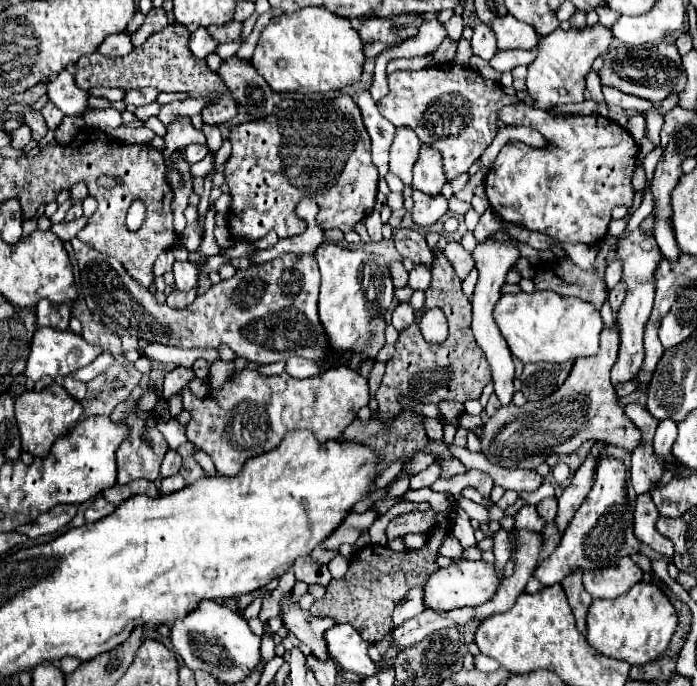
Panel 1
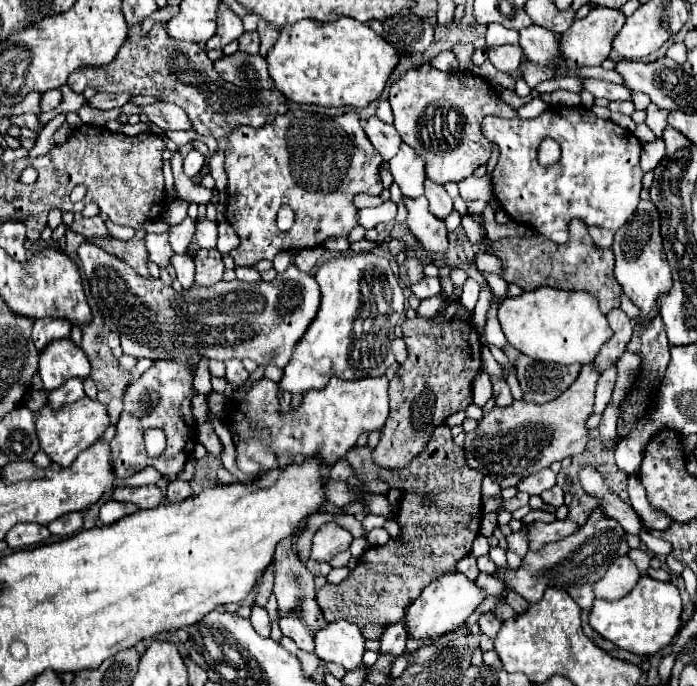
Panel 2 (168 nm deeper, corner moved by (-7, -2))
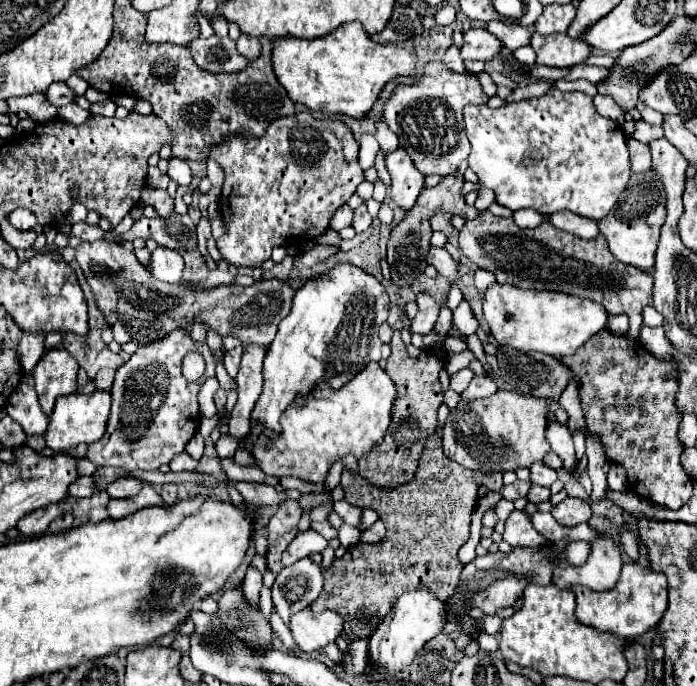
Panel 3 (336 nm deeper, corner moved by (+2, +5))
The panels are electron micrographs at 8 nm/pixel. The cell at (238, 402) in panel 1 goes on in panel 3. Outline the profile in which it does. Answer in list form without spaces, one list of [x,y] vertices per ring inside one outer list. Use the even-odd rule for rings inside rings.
[[[369,363],[339,391],[319,383],[309,397],[289,405],[280,419],[281,435],[269,437],[267,443],[255,443],[251,455],[257,459],[257,467],[269,475],[295,475],[311,483],[323,483],[335,461],[341,461],[349,453],[361,459],[383,441],[391,425],[395,399],[397,389],[391,377],[377,363]]]

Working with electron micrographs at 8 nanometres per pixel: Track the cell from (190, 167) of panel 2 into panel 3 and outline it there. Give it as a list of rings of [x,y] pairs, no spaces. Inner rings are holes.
[[[173,157],[171,161],[169,161],[169,171],[167,171],[167,175],[175,181],[175,183],[179,183],[179,185],[189,185],[191,183],[191,169],[189,169],[189,165],[187,165],[187,161],[181,161],[181,159],[177,159],[177,157]]]

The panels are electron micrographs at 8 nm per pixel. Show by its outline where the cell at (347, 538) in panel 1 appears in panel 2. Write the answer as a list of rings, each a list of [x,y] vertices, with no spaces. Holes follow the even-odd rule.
[[[330,520],[314,534],[312,558],[320,562],[322,560],[330,562],[338,552],[344,552],[350,546],[350,542],[352,542],[352,534],[346,528],[338,526],[334,520]]]

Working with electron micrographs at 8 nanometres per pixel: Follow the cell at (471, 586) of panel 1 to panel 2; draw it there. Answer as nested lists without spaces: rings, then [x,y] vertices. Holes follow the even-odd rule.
[[[460,572],[444,574],[432,580],[420,594],[418,600],[412,602],[406,614],[406,630],[414,638],[430,638],[448,630],[454,630],[458,624],[466,622],[466,618],[486,600],[486,590],[480,588],[474,580]]]

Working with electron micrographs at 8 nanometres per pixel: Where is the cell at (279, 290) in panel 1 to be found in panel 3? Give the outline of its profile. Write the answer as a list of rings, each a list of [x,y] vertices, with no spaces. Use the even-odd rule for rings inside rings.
[[[105,241],[81,243],[75,249],[75,259],[83,269],[117,343],[135,341],[139,345],[147,345],[149,341],[157,341],[177,327],[189,327],[195,321],[205,321],[221,335],[233,333],[241,341],[269,347],[277,333],[277,325],[289,313],[295,295],[287,283],[277,279],[263,279],[251,287],[223,285],[199,291],[189,289],[185,283],[169,285],[149,275],[137,257],[123,245],[111,245]]]

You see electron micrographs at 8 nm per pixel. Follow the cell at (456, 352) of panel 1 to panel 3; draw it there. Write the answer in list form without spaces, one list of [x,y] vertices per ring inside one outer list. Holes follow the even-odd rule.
[[[399,331],[393,333],[389,345],[391,355],[387,359],[385,371],[397,385],[393,421],[385,433],[383,443],[359,461],[361,477],[365,477],[367,483],[375,487],[397,487],[409,483],[415,477],[417,461],[425,447],[425,441],[437,429],[437,407],[443,403],[443,389],[439,383],[439,371],[443,367],[443,361],[439,361],[435,351],[423,351],[423,355],[417,361],[411,359],[405,351],[405,343],[401,341]]]

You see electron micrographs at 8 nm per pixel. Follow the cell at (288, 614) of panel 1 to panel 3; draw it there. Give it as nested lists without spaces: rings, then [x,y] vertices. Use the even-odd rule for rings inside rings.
[[[285,499],[277,513],[271,517],[267,529],[269,529],[269,555],[267,555],[267,567],[273,573],[279,573],[283,569],[281,565],[281,553],[287,549],[287,545],[297,535],[297,523],[301,519],[301,505],[293,499]]]

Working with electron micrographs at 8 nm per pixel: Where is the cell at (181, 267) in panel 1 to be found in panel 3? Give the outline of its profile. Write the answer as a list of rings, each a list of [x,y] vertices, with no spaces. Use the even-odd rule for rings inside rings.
[[[159,247],[151,253],[149,265],[145,267],[149,273],[165,283],[179,283],[183,275],[183,257],[167,247]]]

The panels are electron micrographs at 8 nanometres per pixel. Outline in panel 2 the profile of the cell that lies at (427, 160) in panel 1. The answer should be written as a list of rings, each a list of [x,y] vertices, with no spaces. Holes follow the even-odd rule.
[[[426,180],[424,188],[426,188],[426,198],[430,202],[430,212],[444,220],[452,212],[452,198],[444,190],[444,184],[434,184],[434,180]]]

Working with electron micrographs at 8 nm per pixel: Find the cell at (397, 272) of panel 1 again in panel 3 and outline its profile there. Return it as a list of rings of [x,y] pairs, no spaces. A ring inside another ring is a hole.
[[[455,171],[451,175],[445,175],[437,187],[433,189],[423,189],[421,195],[417,197],[415,205],[405,213],[405,217],[393,227],[391,231],[391,237],[389,237],[389,243],[387,243],[387,263],[391,267],[391,281],[397,285],[397,287],[409,287],[421,273],[423,269],[427,267],[425,263],[425,257],[427,257],[427,251],[429,251],[429,239],[431,239],[431,223],[429,219],[433,217],[433,213],[437,211],[445,211],[445,213],[459,213],[463,219],[473,219],[477,217],[477,209],[473,205],[467,205],[465,203],[465,197],[461,193],[461,187],[465,183],[465,177]]]

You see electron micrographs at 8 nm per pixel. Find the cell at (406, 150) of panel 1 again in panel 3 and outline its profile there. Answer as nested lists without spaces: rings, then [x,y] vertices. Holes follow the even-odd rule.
[[[401,147],[385,157],[385,165],[391,175],[391,199],[407,211],[415,205],[415,199],[423,189],[423,175],[415,169],[411,157]]]

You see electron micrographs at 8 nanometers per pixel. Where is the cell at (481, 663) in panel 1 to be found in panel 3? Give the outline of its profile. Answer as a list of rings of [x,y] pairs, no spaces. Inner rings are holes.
[[[481,633],[479,637],[477,637],[477,643],[479,643],[479,647],[483,649],[483,651],[497,651],[499,649],[499,643],[497,643],[497,639],[493,637],[493,635],[487,635],[487,633]]]

